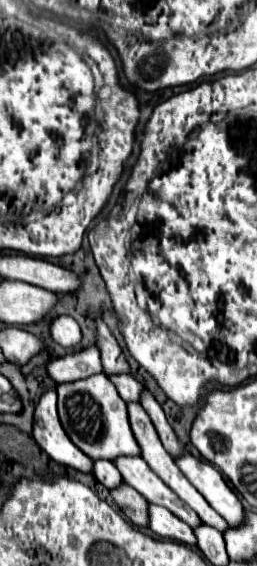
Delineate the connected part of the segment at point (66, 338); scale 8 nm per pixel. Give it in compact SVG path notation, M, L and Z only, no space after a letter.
M60 315L52 321L50 325L50 333L52 333L52 339L62 345L64 349L74 349L80 339L82 339L82 333L80 333L80 325L68 317L68 315Z

